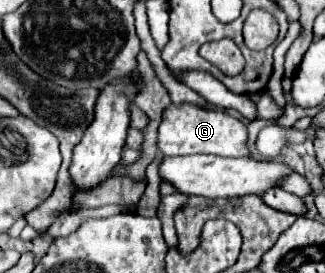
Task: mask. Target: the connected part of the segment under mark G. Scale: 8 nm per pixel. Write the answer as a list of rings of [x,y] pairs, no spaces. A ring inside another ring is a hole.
[[[170,104],[158,130],[158,148],[164,156],[190,156],[190,154],[218,154],[218,156],[250,156],[246,124],[222,110],[206,110],[194,104]]]

